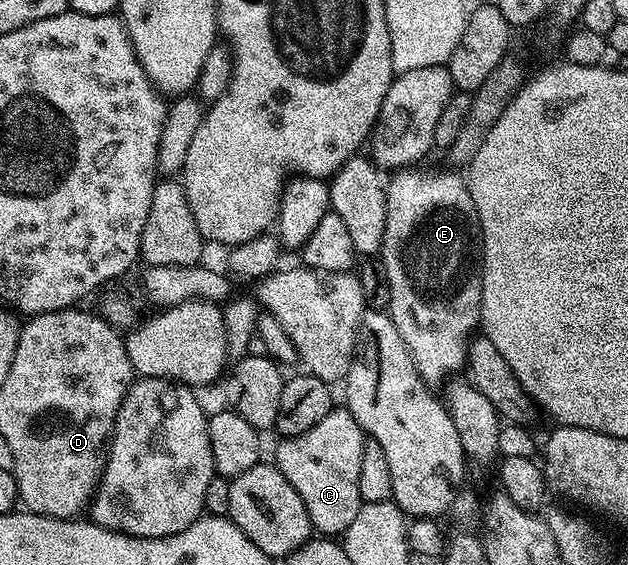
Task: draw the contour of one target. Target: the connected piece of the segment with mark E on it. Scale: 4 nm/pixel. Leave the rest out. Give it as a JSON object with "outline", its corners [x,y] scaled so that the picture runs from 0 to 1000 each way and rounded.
{"outline":[[[670,297],[631,303],[613,329],[616,389],[604,460],[616,474],[616,497],[623,501],[619,565],[635,581],[667,665],[685,687],[696,687],[720,671],[726,655],[742,653],[747,600],[766,568],[766,398],[742,317],[732,315],[726,299],[664,299]]]}

